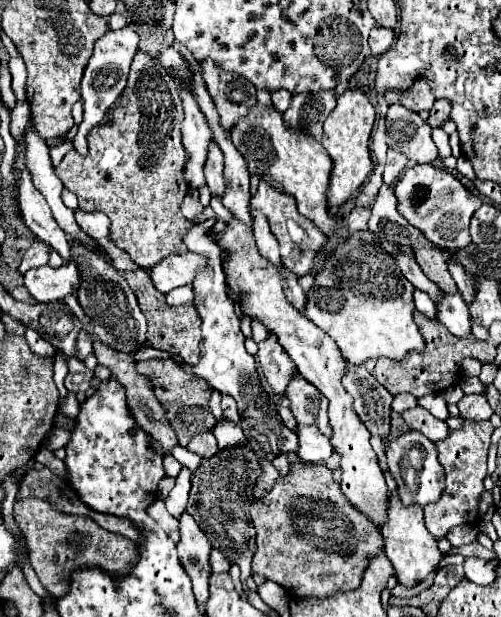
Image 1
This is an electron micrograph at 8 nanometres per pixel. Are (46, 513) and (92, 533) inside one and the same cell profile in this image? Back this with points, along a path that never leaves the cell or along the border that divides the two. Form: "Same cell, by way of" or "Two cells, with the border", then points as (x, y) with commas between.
Same cell, by way of (69, 529)

